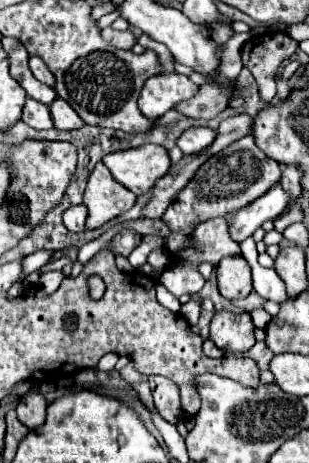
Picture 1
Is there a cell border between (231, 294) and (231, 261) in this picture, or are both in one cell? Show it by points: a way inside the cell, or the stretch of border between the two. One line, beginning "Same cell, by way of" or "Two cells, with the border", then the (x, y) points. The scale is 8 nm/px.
Same cell, by way of (231, 278)

